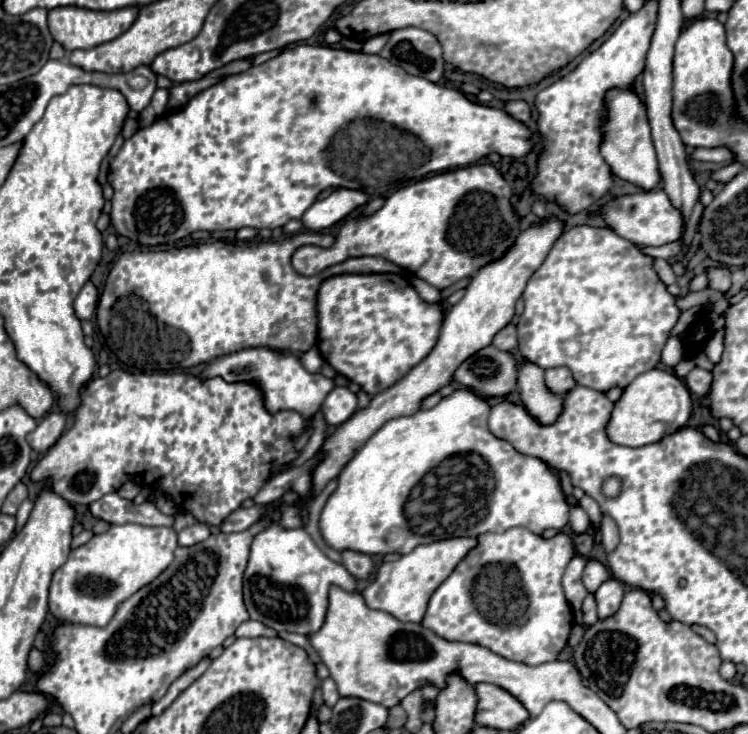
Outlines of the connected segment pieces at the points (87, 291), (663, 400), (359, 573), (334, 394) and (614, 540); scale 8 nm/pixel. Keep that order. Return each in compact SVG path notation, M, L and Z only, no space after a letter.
M87 282L79 296L75 298L75 314L79 320L91 320L97 310L97 288Z
M649 370L639 374L615 402L611 418L607 422L607 436L611 442L621 446L645 446L657 442L675 430L683 428L691 414L691 394L683 380L679 380L671 372Z
M343 552L343 566L357 578L357 580L369 580L373 572L373 560L367 554L359 552Z
M333 388L321 406L327 426L343 424L355 410L357 410L357 396L349 388Z
M603 514L599 530L601 530L601 544L603 544L605 552L611 552L619 544L619 530L617 530L615 520L611 520L611 516Z

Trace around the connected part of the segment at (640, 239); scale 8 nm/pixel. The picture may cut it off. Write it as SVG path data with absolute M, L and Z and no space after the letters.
M663 190L657 192L637 192L631 196L619 196L613 198L603 210L601 216L609 224L609 228L619 234L621 238L633 242L633 244L647 244L647 246L663 246L671 244L671 240L679 240L679 236L685 234L683 216L675 212L675 206L671 204L669 196Z

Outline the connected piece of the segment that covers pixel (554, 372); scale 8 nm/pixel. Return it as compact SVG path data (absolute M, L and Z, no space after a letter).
M549 368L545 370L545 384L555 394L567 394L575 388L575 378L571 376L569 368Z

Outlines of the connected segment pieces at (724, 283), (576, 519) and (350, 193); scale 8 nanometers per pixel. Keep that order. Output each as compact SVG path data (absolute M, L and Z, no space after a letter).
M713 266L707 268L707 278L709 278L709 288L711 290L719 290L719 292L727 292L731 286L731 272L725 266Z
M569 504L569 508L569 525L572 531L575 534L581 534L584 533L585 530L589 530L589 528L591 528L591 522L587 513L579 505Z
M339 188L339 190L331 192L327 198L317 200L303 214L301 220L307 230L319 232L319 230L325 230L325 228L337 224L339 220L349 216L359 206L365 206L367 202L369 202L369 196L365 192L351 190L351 188Z

